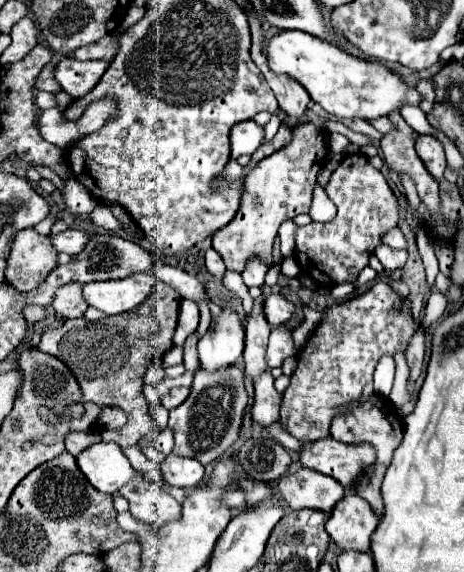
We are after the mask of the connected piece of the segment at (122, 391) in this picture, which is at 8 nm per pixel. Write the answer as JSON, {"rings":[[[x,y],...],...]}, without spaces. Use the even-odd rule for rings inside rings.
{"rings":[[[157,280],[147,302],[133,308],[131,312],[105,316],[99,322],[89,322],[87,318],[73,318],[43,332],[37,348],[69,366],[81,386],[85,402],[119,406],[121,410],[125,410],[129,420],[121,429],[103,430],[101,437],[104,442],[133,446],[155,428],[155,422],[147,414],[143,384],[147,368],[151,364],[161,364],[165,352],[173,346],[179,304],[179,292],[163,280]]]}

